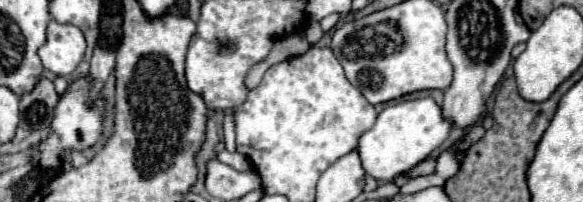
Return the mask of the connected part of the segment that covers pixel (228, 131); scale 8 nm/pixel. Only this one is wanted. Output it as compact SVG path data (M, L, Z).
M224 115L224 145L228 151L236 149L234 143L234 117L232 115Z

